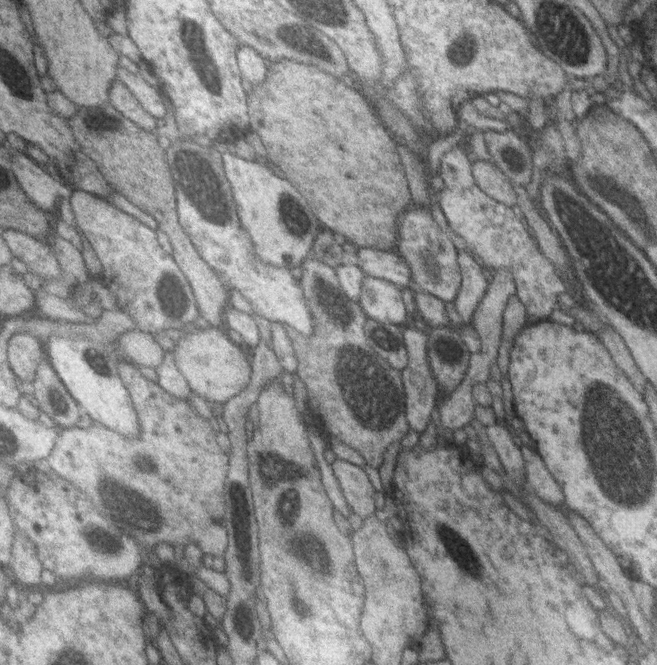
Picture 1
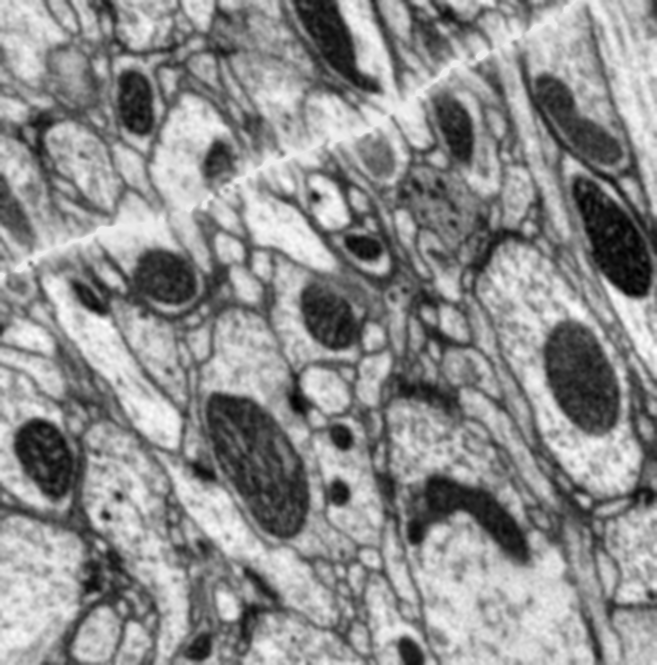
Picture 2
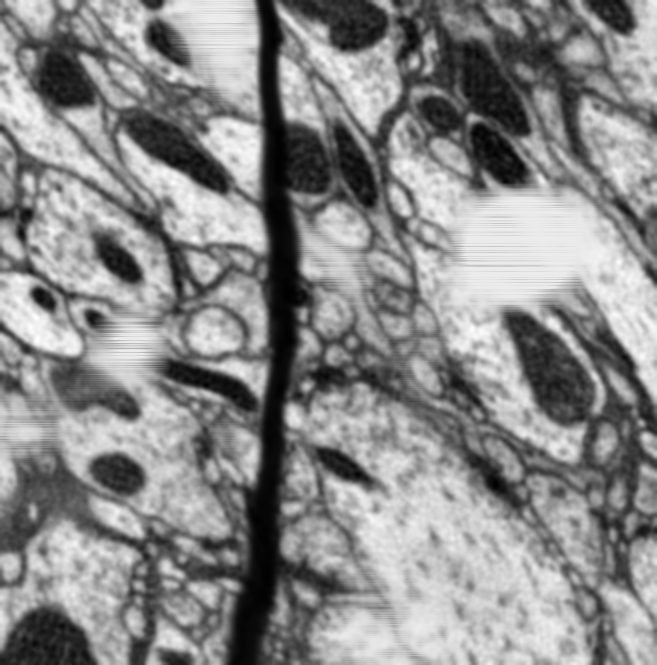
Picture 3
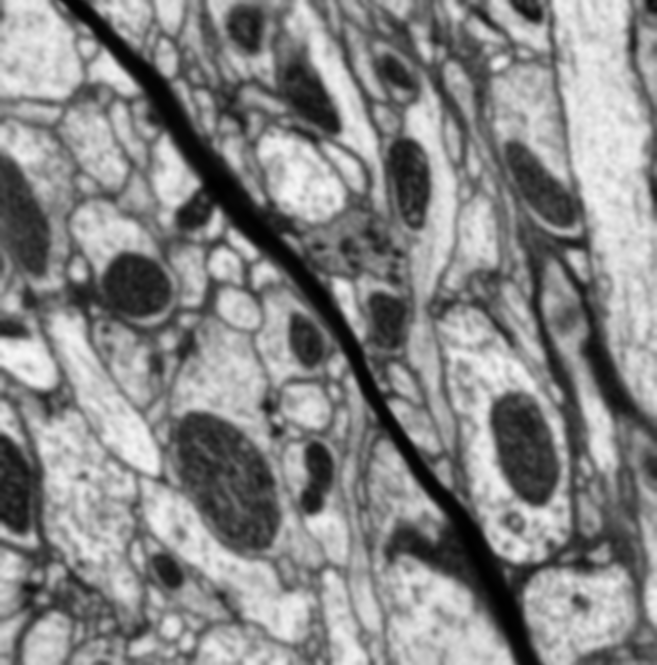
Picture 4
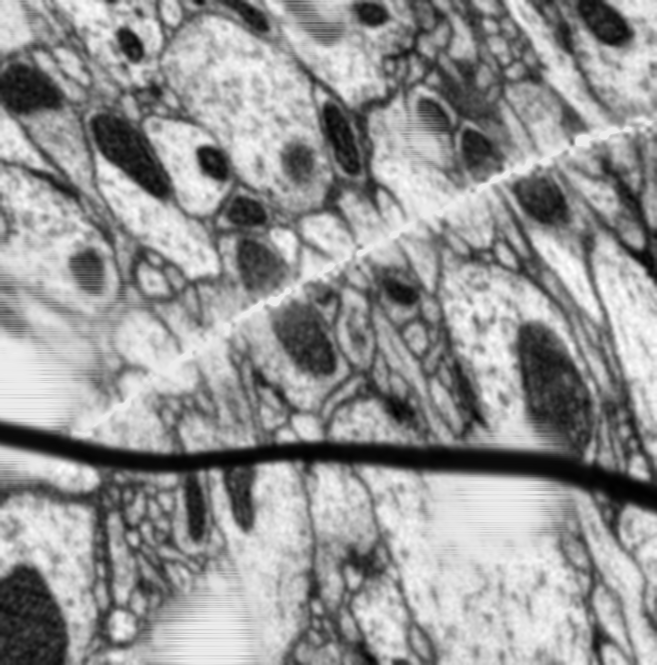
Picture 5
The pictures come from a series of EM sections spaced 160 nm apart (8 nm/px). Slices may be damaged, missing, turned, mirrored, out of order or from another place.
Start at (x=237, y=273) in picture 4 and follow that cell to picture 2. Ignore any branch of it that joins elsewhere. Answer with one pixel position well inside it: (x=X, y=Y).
(x=230, y=250)

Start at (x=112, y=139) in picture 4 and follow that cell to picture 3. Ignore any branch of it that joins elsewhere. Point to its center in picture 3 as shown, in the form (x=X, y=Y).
(x=93, y=247)

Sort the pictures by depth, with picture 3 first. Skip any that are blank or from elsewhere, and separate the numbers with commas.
3, 5, 1, 2, 4

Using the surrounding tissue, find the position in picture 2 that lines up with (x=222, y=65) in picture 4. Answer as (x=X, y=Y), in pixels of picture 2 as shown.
(x=256, y=27)

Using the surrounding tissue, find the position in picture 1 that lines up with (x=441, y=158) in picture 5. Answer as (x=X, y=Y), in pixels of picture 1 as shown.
(x=517, y=203)

